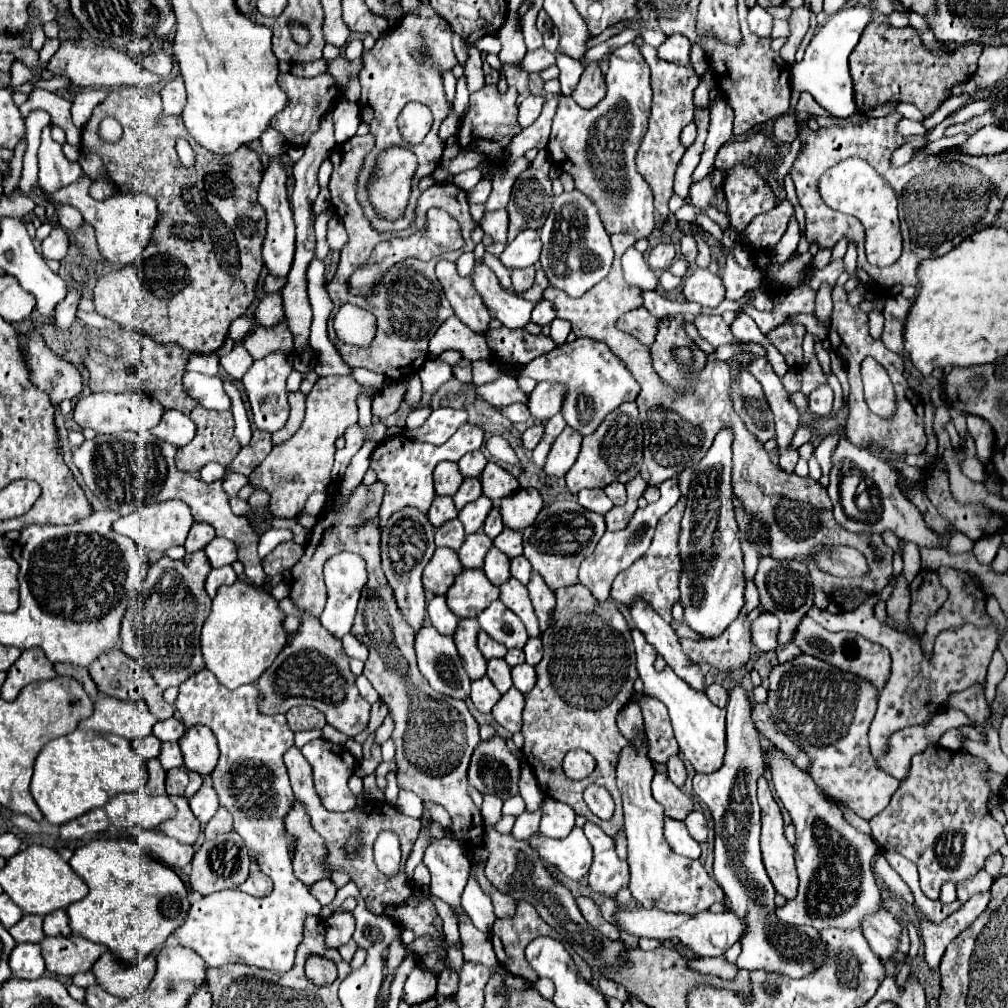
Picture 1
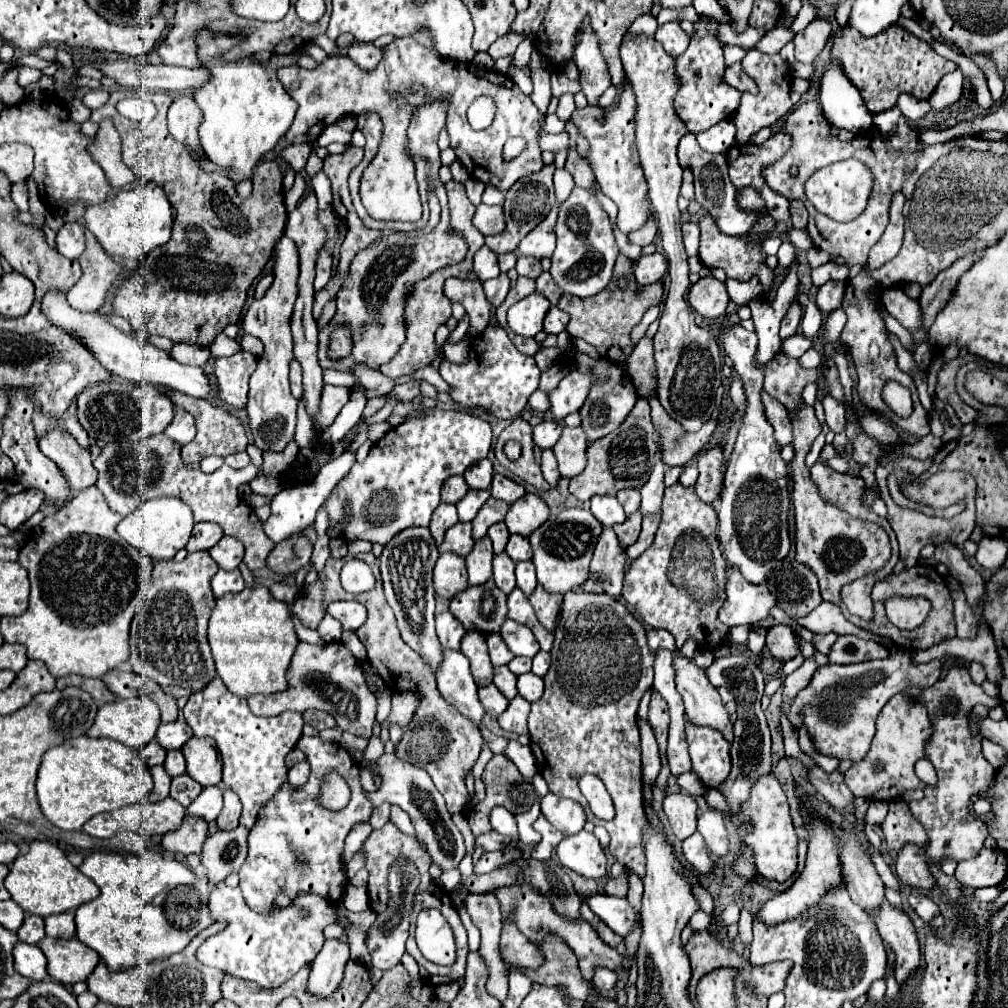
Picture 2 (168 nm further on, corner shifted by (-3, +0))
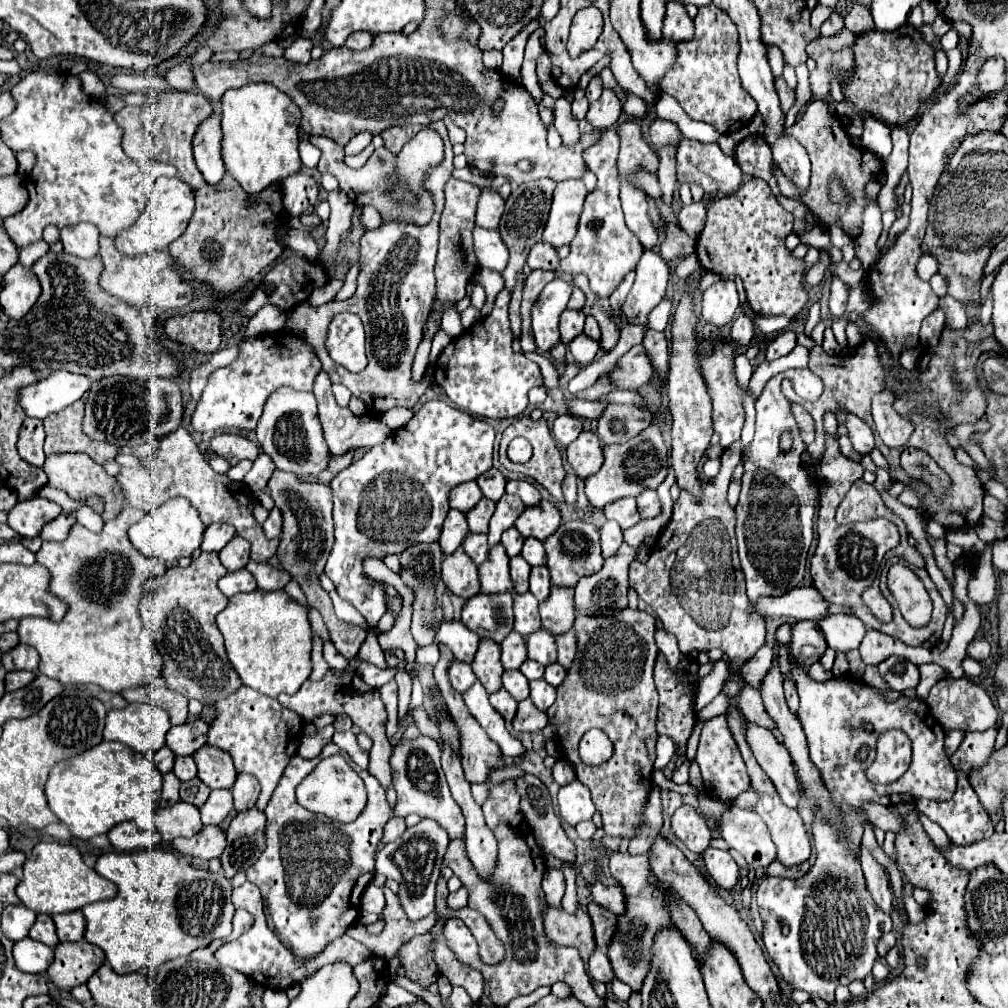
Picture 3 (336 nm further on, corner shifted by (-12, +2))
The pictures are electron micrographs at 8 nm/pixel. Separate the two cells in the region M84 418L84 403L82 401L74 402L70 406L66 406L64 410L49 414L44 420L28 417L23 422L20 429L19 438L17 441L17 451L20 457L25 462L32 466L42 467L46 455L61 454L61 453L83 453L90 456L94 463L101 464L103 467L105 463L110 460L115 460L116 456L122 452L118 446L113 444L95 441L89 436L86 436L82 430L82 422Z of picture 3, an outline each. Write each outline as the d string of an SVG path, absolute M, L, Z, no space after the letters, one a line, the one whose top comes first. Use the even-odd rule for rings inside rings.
M74 402L66 406L64 410L49 414L42 422L46 438L44 441L44 453L46 455L61 453L83 453L90 456L94 463L101 464L115 460L122 452L118 446L95 441L86 436L82 430L84 418L84 403Z
M33 417L25 419L16 444L20 457L32 466L42 467L46 459L45 438L44 423L40 419Z

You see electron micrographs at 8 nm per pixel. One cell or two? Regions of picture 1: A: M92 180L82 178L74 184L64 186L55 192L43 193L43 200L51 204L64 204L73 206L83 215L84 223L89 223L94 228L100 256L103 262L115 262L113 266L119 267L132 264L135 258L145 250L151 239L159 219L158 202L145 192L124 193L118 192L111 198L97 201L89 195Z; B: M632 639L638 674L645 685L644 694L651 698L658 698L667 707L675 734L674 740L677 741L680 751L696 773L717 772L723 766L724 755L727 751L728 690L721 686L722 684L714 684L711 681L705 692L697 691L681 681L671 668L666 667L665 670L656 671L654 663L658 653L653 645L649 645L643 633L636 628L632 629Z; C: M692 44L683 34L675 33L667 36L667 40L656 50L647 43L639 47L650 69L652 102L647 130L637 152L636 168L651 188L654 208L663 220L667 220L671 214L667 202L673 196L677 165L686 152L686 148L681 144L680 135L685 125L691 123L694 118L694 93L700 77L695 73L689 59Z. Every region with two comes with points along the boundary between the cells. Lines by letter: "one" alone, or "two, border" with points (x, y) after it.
A: one
B: two, border (704, 692), (714, 703), (720, 707), (725, 707)
C: two, border (656, 49), (656, 53), (667, 61), (691, 66)

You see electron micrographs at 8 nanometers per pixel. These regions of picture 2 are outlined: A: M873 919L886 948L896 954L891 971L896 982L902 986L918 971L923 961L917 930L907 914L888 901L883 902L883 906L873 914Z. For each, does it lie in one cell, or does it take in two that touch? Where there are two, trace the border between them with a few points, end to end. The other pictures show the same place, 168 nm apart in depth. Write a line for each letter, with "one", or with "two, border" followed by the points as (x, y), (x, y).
A: one

